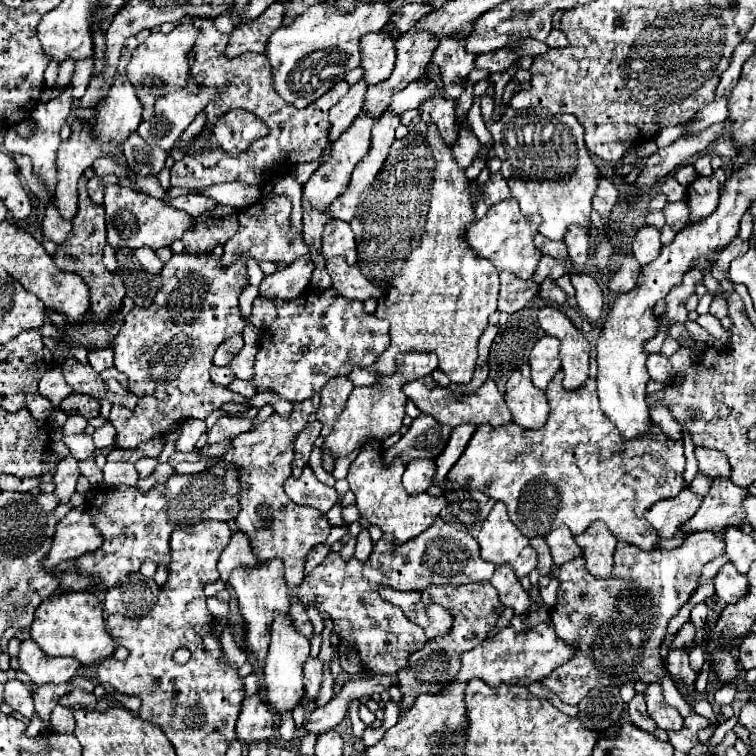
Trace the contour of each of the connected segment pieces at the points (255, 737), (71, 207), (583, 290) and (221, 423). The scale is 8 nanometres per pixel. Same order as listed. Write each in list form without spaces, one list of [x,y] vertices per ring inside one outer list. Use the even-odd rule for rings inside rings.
[[[259,693],[243,699],[239,719],[237,719],[239,739],[243,739],[245,743],[265,741],[271,737],[273,725],[275,725],[273,713]]]
[[[75,119],[71,125],[71,137],[59,145],[57,151],[57,207],[63,219],[73,219],[77,213],[77,181],[85,169],[91,167],[91,163],[97,157],[109,156],[89,137],[91,125],[85,119]]]
[[[573,273],[571,283],[575,287],[575,299],[577,299],[579,309],[591,321],[597,321],[601,317],[601,309],[603,309],[603,293],[601,293],[597,281],[587,273]]]
[[[221,417],[213,427],[211,431],[207,433],[207,443],[213,445],[213,443],[219,443],[221,439],[227,439],[227,437],[233,437],[233,435],[239,435],[243,431],[249,431],[251,429],[251,419],[233,419],[233,417]]]

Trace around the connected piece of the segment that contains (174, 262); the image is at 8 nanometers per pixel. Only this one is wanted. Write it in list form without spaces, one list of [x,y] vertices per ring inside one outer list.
[[[179,253],[173,255],[163,267],[161,279],[161,291],[157,293],[153,305],[149,309],[135,307],[129,315],[125,315],[125,323],[113,341],[115,367],[127,375],[129,389],[139,397],[133,411],[112,406],[108,421],[117,429],[115,445],[119,449],[135,449],[149,439],[165,437],[171,427],[183,423],[185,419],[207,419],[223,403],[249,403],[231,389],[213,383],[209,377],[209,367],[213,365],[217,347],[233,333],[241,333],[245,327],[243,319],[239,317],[237,297],[241,287],[247,285],[247,267],[243,263],[235,263],[229,269],[223,269],[213,255]]]

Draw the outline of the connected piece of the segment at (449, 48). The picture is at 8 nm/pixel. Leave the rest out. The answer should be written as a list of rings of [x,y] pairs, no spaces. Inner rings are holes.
[[[445,37],[433,53],[433,63],[439,67],[447,99],[459,99],[463,93],[463,79],[475,69],[477,55],[467,53],[463,39]]]

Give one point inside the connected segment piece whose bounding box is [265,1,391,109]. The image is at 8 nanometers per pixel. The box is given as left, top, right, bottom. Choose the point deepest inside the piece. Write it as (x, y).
(290, 49)

